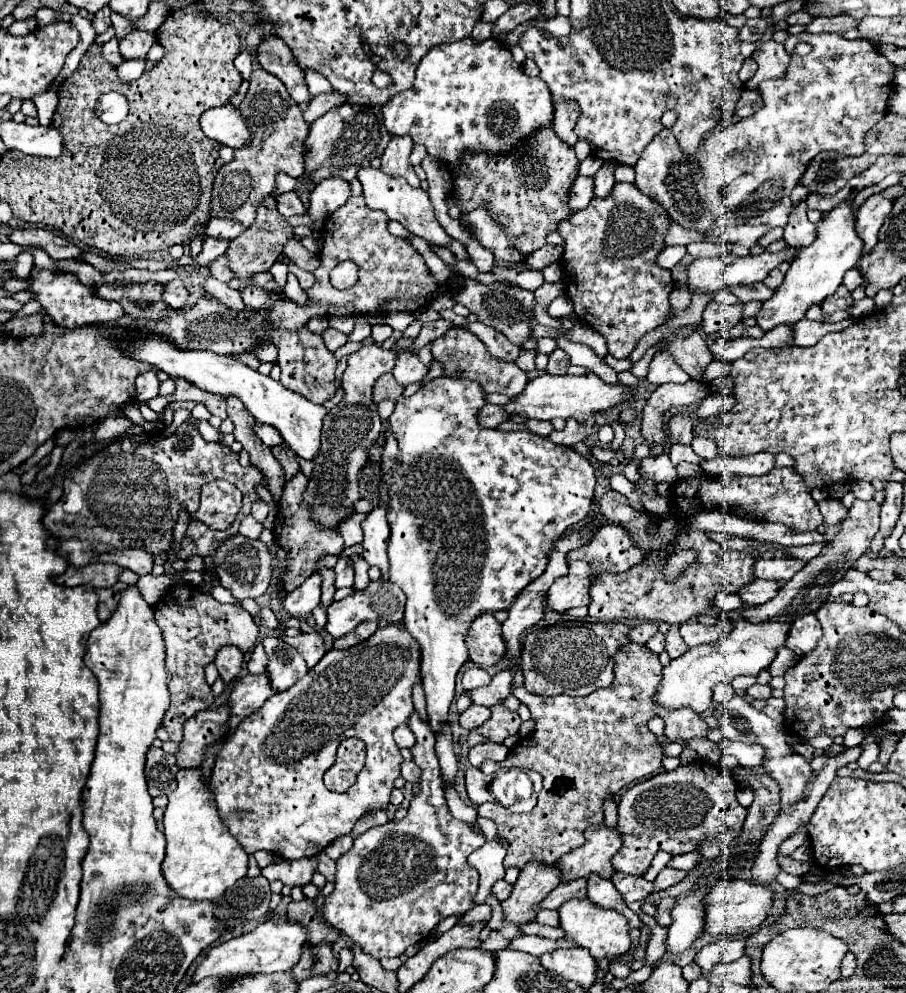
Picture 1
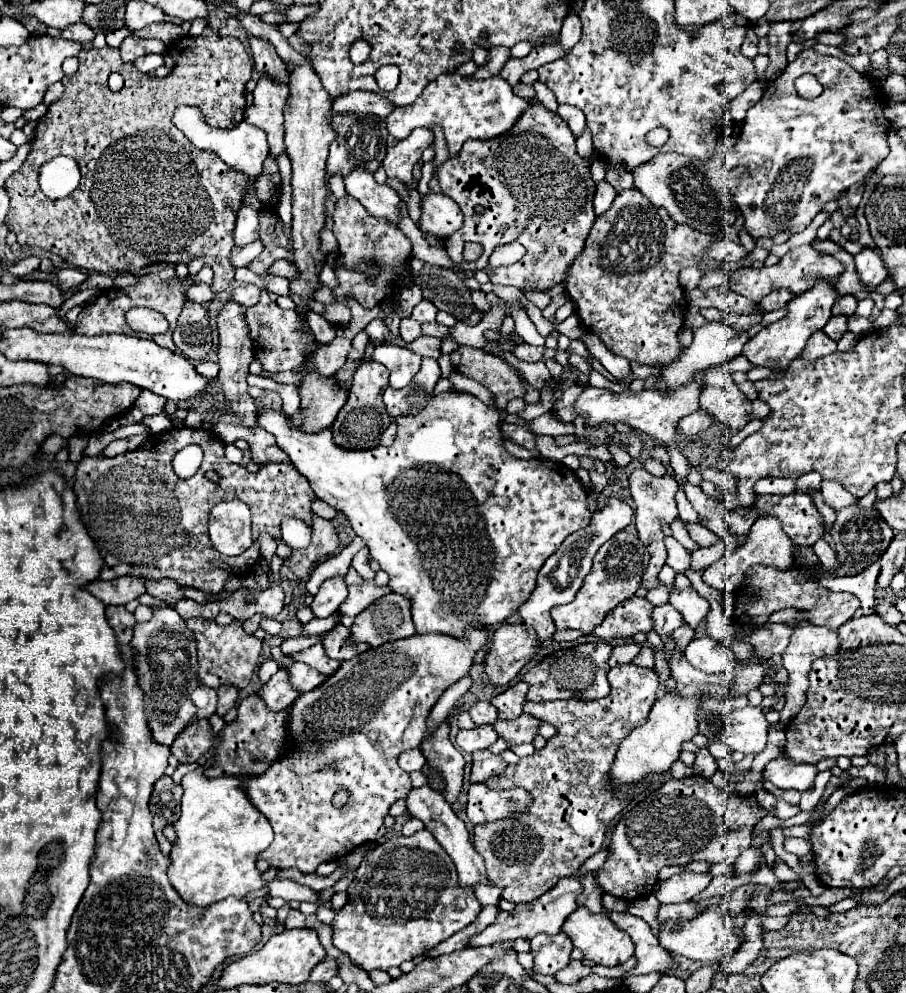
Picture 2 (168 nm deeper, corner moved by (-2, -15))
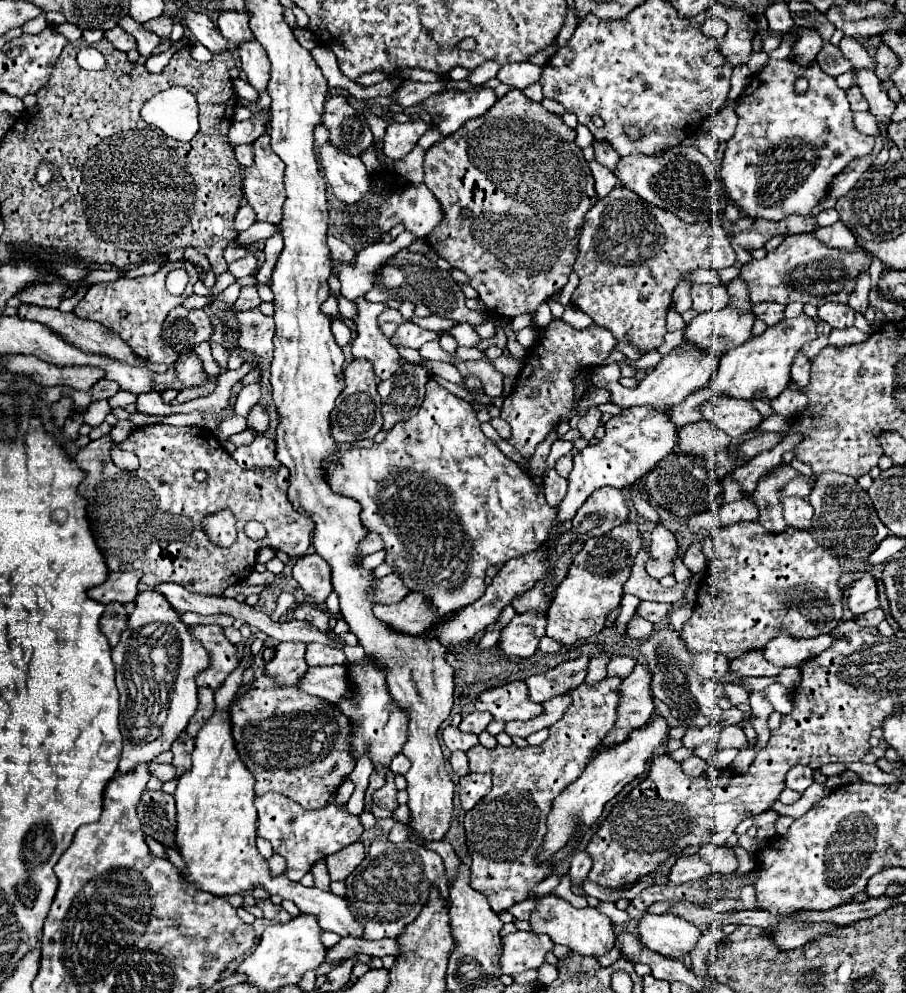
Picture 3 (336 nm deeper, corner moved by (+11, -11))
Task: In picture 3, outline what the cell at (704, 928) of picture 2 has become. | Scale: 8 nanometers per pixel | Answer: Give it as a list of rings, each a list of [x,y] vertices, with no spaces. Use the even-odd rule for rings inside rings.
[[[644,914],[642,920],[638,920],[636,930],[646,948],[668,958],[680,958],[688,954],[702,934],[698,926],[672,914]]]

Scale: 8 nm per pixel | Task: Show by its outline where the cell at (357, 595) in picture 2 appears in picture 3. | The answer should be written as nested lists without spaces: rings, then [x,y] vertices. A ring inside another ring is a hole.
[[[392,572],[390,576],[378,578],[376,580],[376,590],[370,592],[370,598],[374,602],[382,602],[382,604],[398,604],[404,596],[410,594],[410,590],[404,586],[402,578],[398,576],[398,572]]]

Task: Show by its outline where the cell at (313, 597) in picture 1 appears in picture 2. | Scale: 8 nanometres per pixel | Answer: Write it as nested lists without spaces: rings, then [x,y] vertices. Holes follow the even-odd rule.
[[[329,578],[321,584],[321,588],[313,596],[313,602],[309,608],[315,618],[327,618],[339,608],[339,604],[345,598],[347,598],[347,588],[345,588],[343,578]]]

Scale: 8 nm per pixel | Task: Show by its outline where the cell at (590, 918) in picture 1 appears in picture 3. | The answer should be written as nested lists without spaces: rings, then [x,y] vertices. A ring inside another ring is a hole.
[[[546,894],[538,900],[536,908],[530,914],[530,928],[536,934],[548,934],[554,944],[568,946],[570,950],[574,950],[582,956],[602,956],[606,952],[610,952],[610,948],[614,946],[614,938],[616,938],[608,916],[600,914],[596,908],[590,908],[590,906],[578,910],[570,902],[554,896],[554,894]]]

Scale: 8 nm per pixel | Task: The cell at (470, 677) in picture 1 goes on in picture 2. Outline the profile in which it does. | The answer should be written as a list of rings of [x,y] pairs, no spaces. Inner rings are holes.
[[[475,702],[471,708],[469,708],[469,716],[473,718],[473,722],[479,726],[479,724],[493,724],[497,720],[497,712],[495,712],[495,706],[491,702]]]

